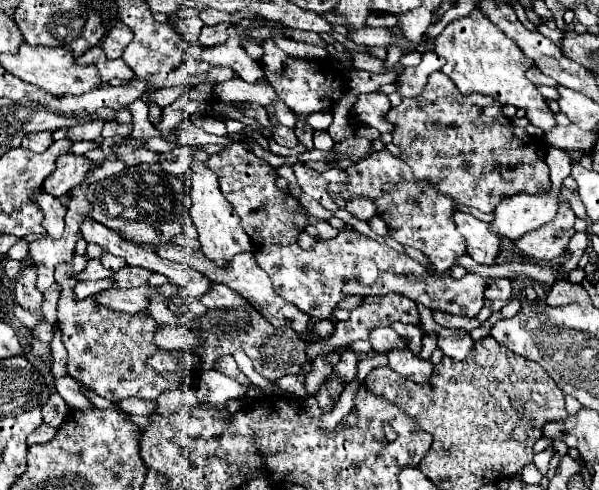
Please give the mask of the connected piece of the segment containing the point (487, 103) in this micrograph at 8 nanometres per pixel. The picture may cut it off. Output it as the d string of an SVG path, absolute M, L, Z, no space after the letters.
M442 71L430 75L418 99L402 99L402 103L388 113L394 125L394 145L400 149L400 159L406 161L418 179L428 179L438 191L458 199L458 203L478 211L494 211L502 195L516 193L546 193L550 189L550 169L544 161L544 149L530 141L524 129L514 127L506 117L498 117L498 101L488 95L462 95L458 87Z

